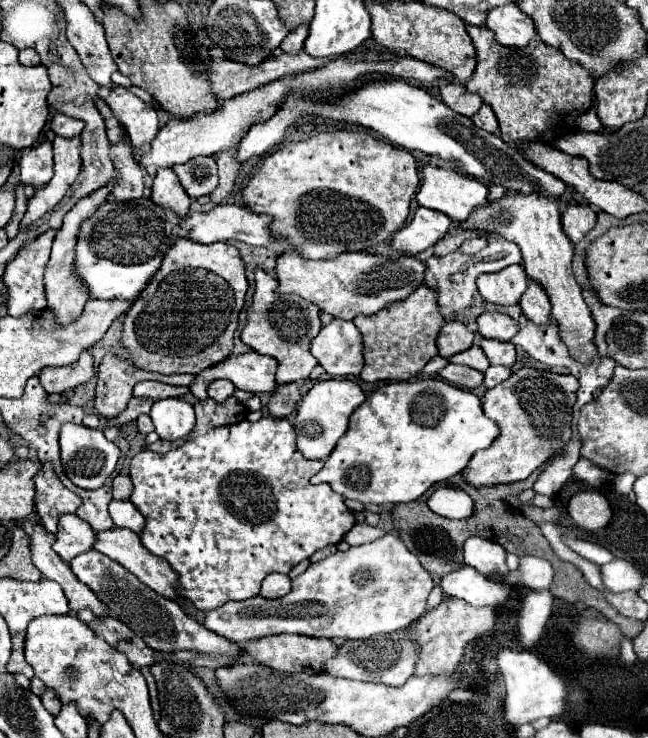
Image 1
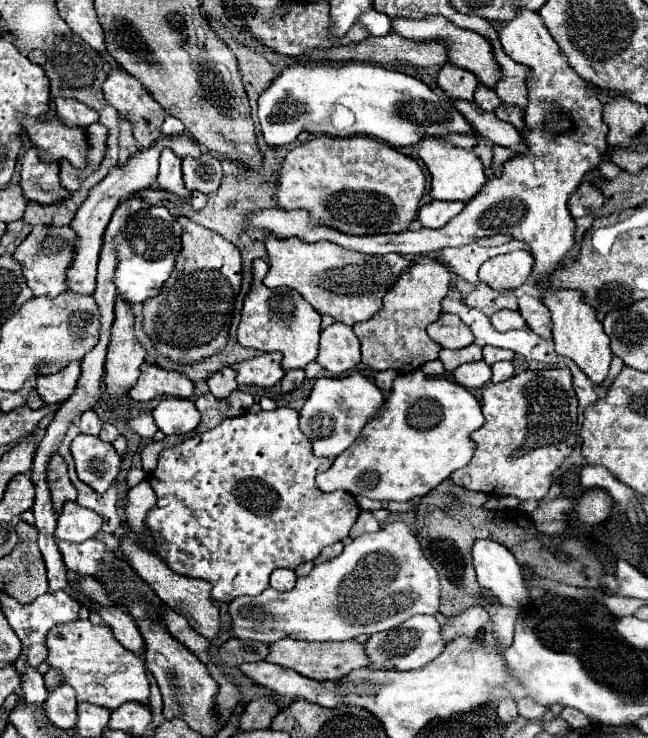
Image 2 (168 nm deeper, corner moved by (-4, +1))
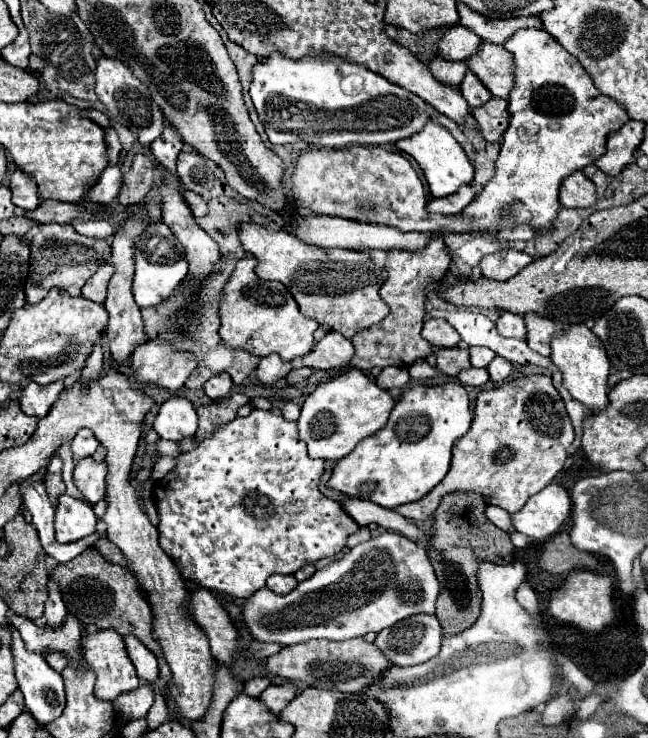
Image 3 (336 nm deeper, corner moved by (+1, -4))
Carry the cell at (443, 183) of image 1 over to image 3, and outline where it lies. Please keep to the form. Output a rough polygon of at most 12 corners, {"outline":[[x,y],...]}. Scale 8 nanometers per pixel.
{"outline":[[437,122],[395,144],[433,198],[473,182],[465,150]]}

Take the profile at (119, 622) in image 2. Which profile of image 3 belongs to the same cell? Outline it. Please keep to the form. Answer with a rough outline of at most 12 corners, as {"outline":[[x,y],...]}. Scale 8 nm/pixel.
{"outline":[[125,634],[127,654],[137,676],[155,682],[159,672],[155,654],[135,636]]}

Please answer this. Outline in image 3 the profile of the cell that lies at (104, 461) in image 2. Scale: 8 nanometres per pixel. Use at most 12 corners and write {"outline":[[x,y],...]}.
{"outline":[[75,464],[75,486],[91,504],[105,496],[107,464]]}

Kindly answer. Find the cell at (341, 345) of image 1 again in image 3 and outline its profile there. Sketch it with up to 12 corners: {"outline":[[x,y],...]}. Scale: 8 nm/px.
{"outline":[[329,332],[301,364],[343,368],[355,350],[343,334]]}

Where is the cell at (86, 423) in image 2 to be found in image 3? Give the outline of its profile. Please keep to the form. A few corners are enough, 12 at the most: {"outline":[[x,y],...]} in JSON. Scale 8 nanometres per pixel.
{"outline":[[79,430],[71,442],[73,458],[91,456],[99,446],[91,430]]}

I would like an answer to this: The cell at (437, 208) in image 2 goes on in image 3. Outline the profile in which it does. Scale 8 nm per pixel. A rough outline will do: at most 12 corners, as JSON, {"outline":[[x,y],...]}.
{"outline":[[473,186],[427,204],[429,214],[455,216],[475,196]]}

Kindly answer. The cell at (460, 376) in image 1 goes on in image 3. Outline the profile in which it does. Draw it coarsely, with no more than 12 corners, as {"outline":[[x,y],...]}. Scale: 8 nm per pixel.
{"outline":[[467,368],[457,374],[463,386],[489,382],[485,368]]}

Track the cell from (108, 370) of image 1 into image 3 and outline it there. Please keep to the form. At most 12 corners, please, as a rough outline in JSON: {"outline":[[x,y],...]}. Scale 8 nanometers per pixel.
{"outline":[[143,214],[127,220],[111,242],[105,328],[109,352],[127,362],[147,340],[131,294],[131,244],[145,230]]}

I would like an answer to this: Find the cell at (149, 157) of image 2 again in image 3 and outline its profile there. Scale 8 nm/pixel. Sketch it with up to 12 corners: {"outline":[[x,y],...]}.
{"outline":[[99,266],[97,274],[83,286],[83,296],[103,302],[113,268]]}

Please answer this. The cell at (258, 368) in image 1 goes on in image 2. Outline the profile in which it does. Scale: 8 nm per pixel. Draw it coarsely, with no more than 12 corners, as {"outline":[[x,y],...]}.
{"outline":[[282,355],[238,363],[240,385],[272,387],[284,377]]}

